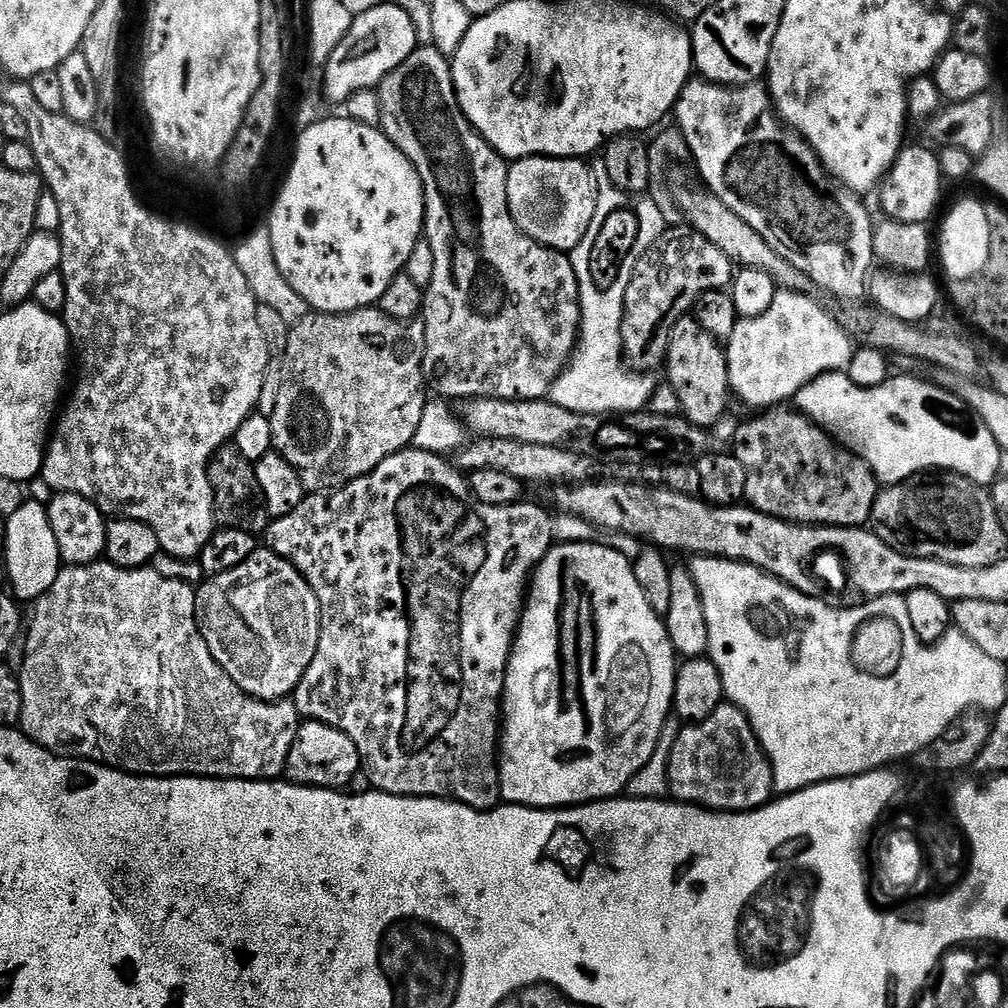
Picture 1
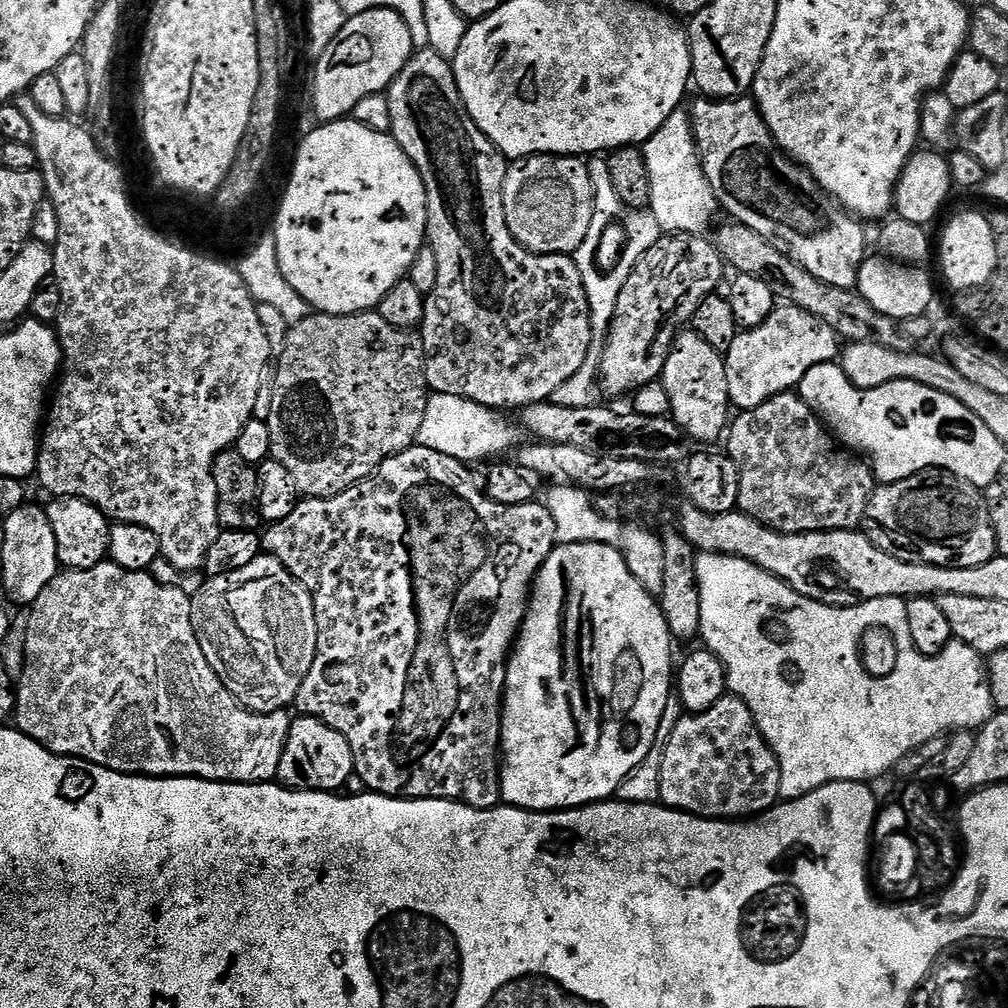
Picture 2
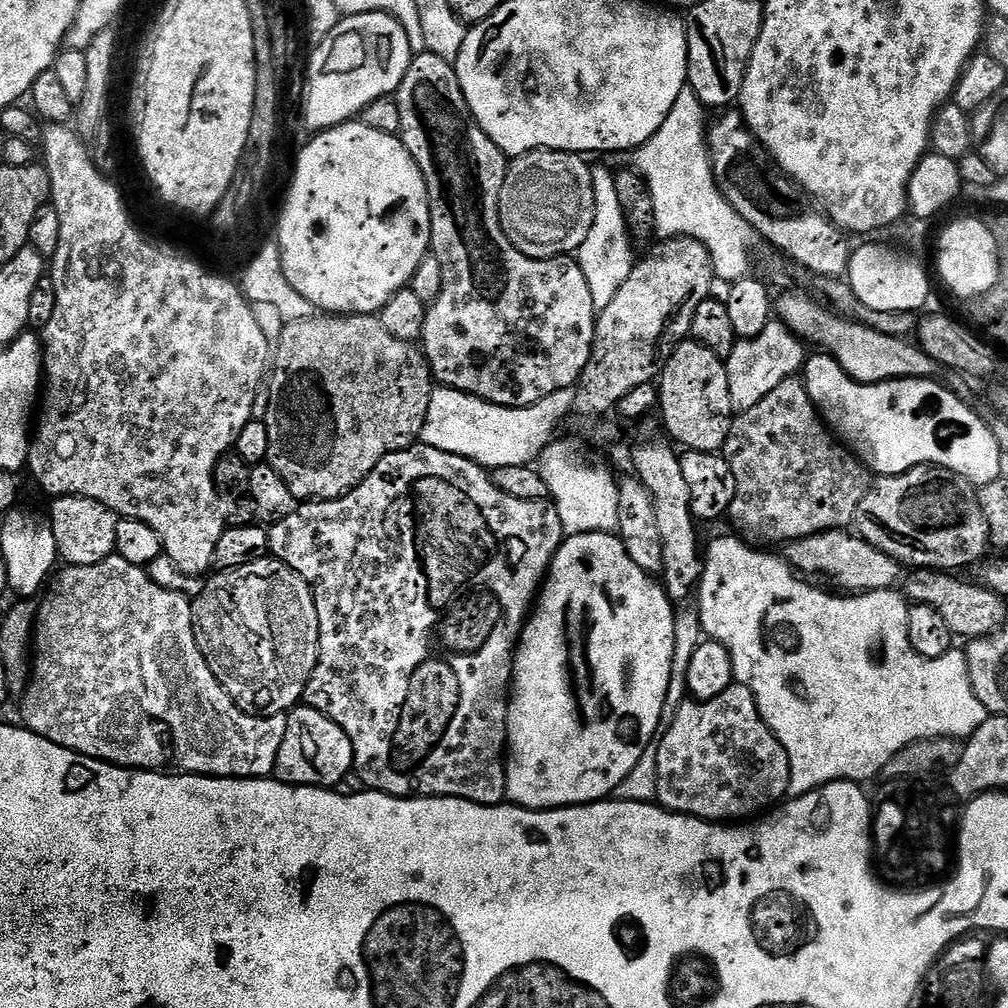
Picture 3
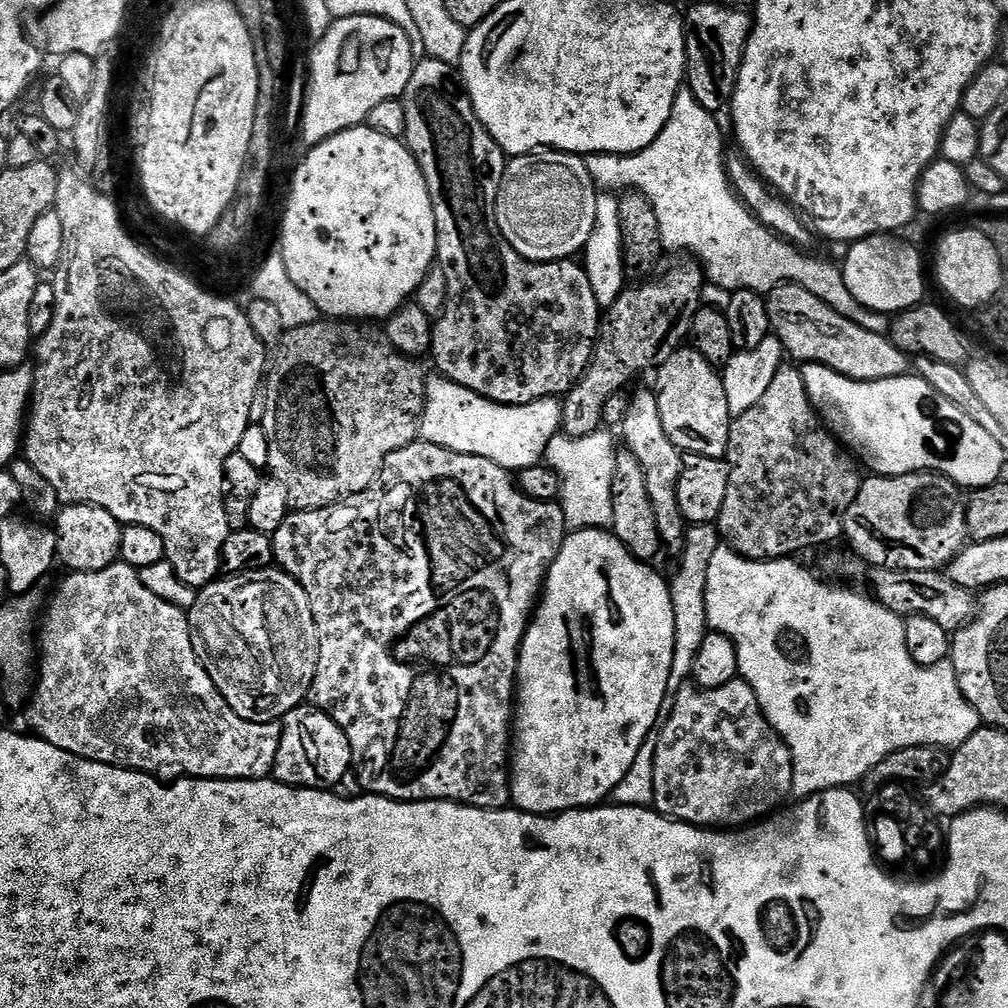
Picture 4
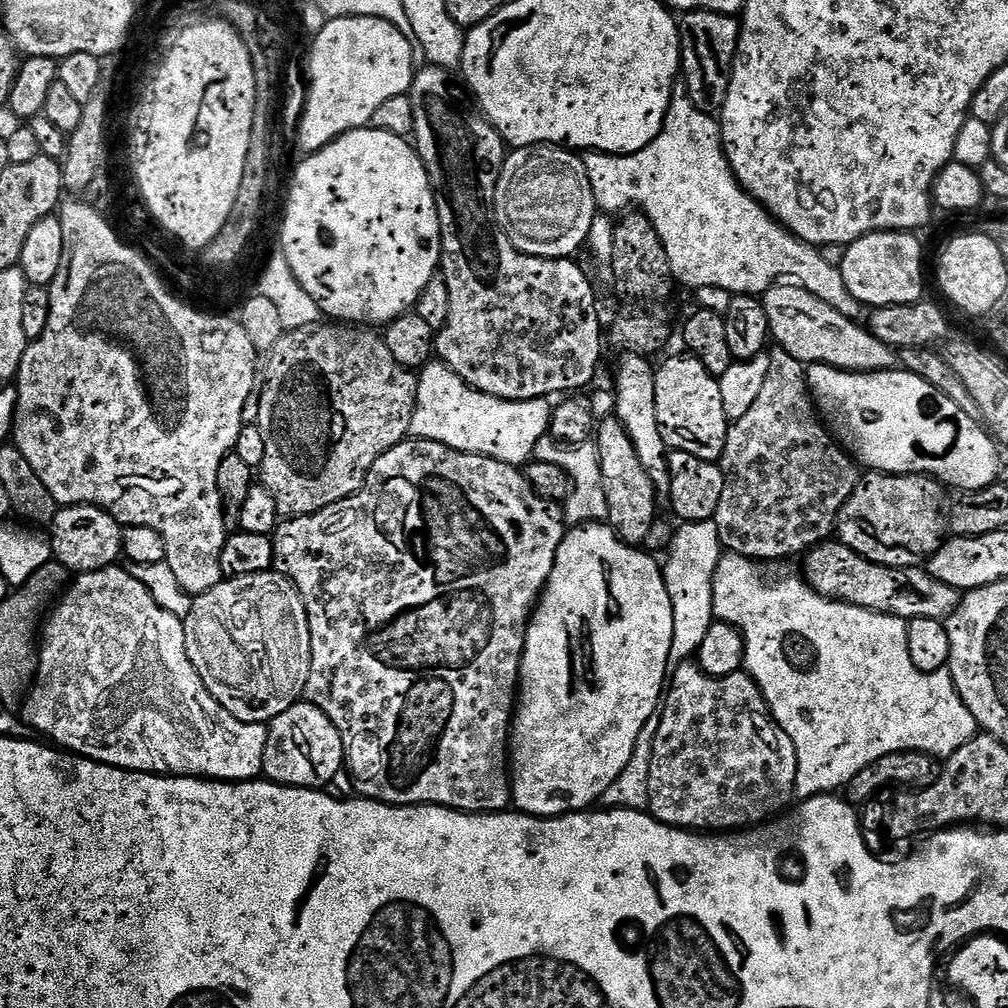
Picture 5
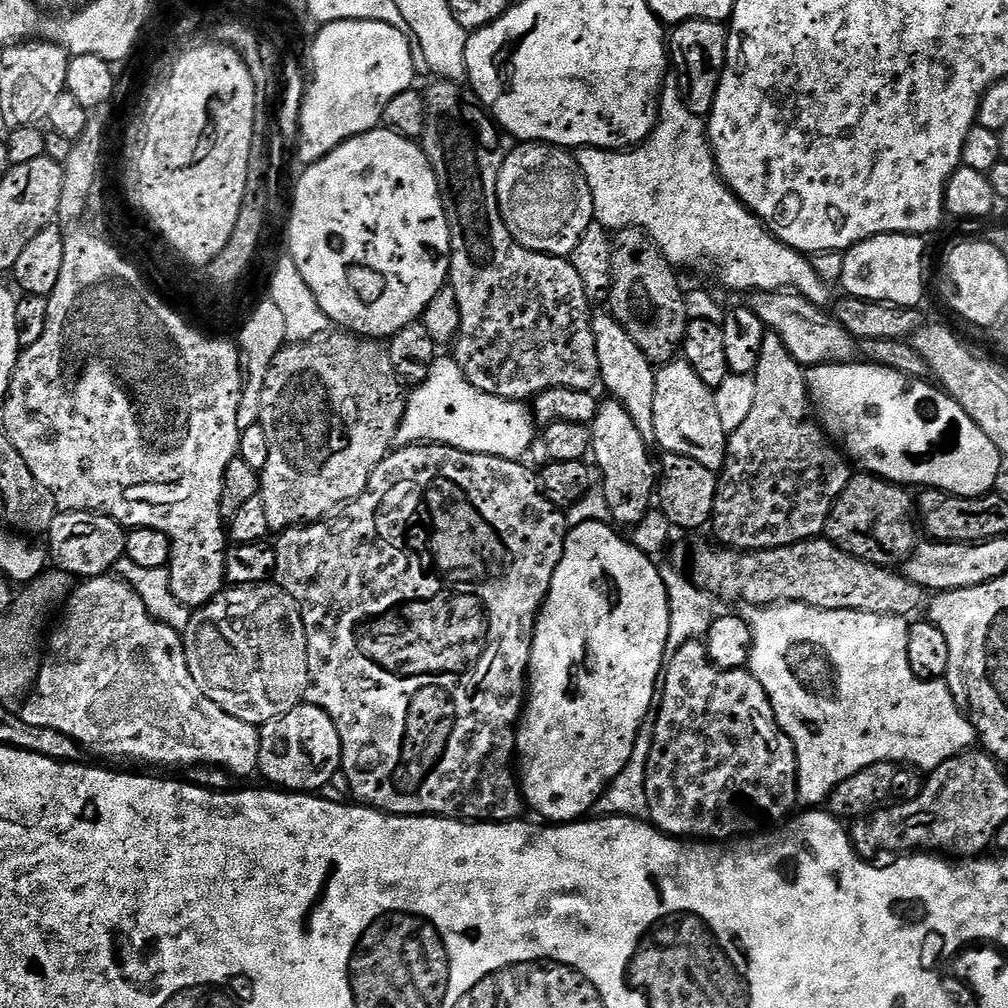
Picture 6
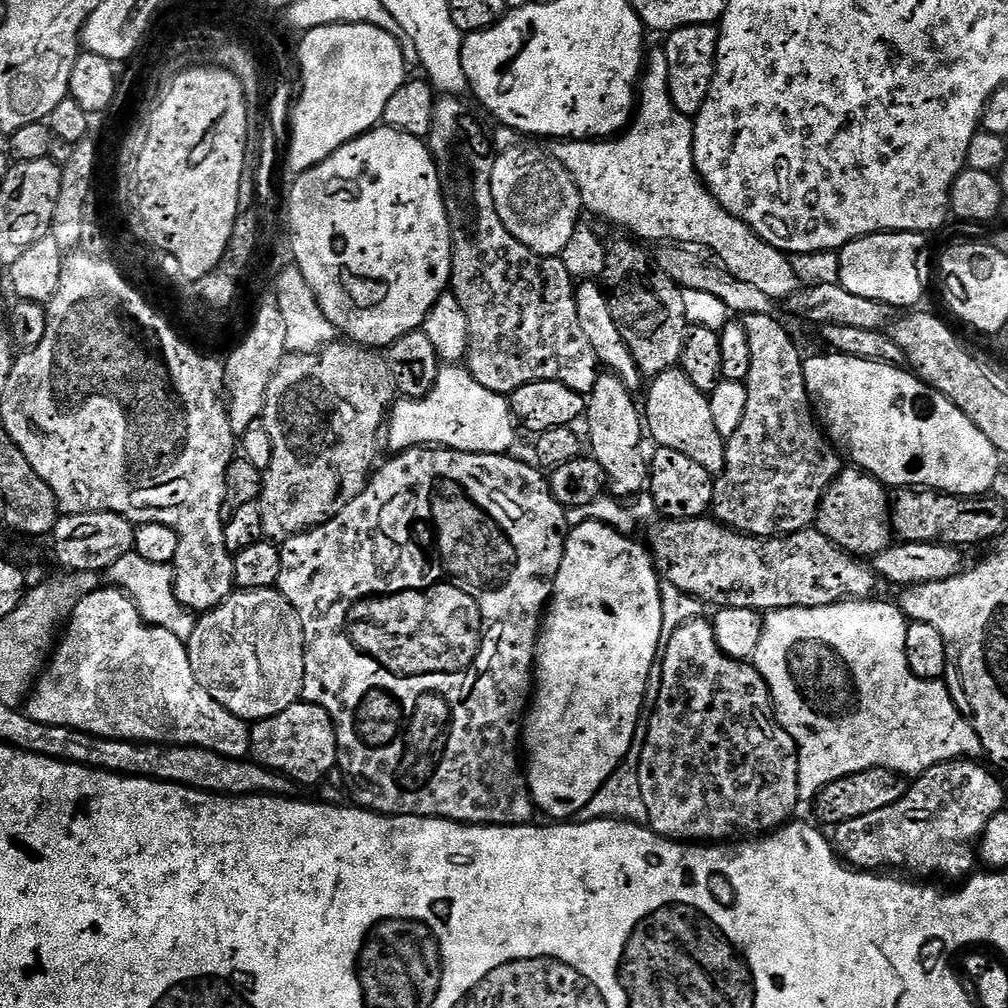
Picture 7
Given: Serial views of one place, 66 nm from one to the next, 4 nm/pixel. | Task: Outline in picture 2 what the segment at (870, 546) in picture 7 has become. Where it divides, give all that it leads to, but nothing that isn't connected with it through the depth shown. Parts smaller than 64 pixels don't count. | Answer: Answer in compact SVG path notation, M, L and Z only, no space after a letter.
M943 470L916 472L910 478L902 478L893 484L880 484L866 506L862 531L872 539L874 546L906 562L965 568L982 566L998 555L994 522L990 522L990 510L985 493L970 482L958 478L954 473Z

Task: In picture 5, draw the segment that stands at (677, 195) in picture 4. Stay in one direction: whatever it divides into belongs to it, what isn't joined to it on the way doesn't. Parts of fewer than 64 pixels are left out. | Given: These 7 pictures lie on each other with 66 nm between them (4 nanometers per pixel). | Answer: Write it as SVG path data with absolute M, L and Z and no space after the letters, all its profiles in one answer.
M677 86L672 90L672 101L668 107L668 113L664 119L664 125L660 133L654 138L654 142L650 142L650 146L646 146L637 152L627 154L609 154L606 152L588 152L583 157L586 166L586 174L590 178L590 186L594 190L594 198L596 199L596 207L601 213L615 214L623 213L625 210L636 209L643 212L644 216L650 220L654 226L654 230L658 232L658 238L662 238L662 246L666 250L666 258L668 266L672 270L673 277L677 281L680 280L688 288L721 288L727 294L743 294L745 296L756 296L762 294L773 284L777 282L791 282L793 284L801 284L806 290L810 290L810 294L814 294L814 298L822 298L822 302L826 302L826 306L834 306L834 310L838 310L838 314L842 314L848 320L859 321L865 315L865 305L859 304L854 298L854 294L850 294L850 290L846 286L846 282L842 278L839 267L835 263L831 264L826 257L823 256L819 247L811 244L805 244L804 241L792 235L787 228L781 226L777 221L773 220L747 192L741 188L736 176L732 172L732 168L728 164L728 159L724 153L724 143L720 140L720 121L715 115L698 110L698 106L694 106L694 102L688 97L687 91L683 87Z

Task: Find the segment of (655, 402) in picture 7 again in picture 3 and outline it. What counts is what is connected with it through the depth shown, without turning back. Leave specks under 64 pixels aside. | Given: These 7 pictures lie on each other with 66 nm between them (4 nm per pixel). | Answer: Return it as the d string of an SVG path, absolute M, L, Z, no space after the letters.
M684 340L676 347L666 362L664 371L660 373L658 389L658 413L664 419L663 431L681 449L714 453L723 449L734 419L728 365L725 361L720 360L712 350L706 350L706 346L696 340Z

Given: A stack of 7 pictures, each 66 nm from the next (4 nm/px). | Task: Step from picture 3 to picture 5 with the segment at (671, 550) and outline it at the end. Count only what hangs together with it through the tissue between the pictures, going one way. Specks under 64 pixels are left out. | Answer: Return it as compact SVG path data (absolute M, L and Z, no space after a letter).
M644 354L621 355L620 365L616 368L616 394L615 419L626 430L630 442L634 442L634 450L638 454L638 462L650 474L656 487L657 497L664 498L668 495L668 487L672 479L668 473L668 453L662 434L658 430L658 410L654 402L654 386L656 385L656 368L651 364L649 357Z

